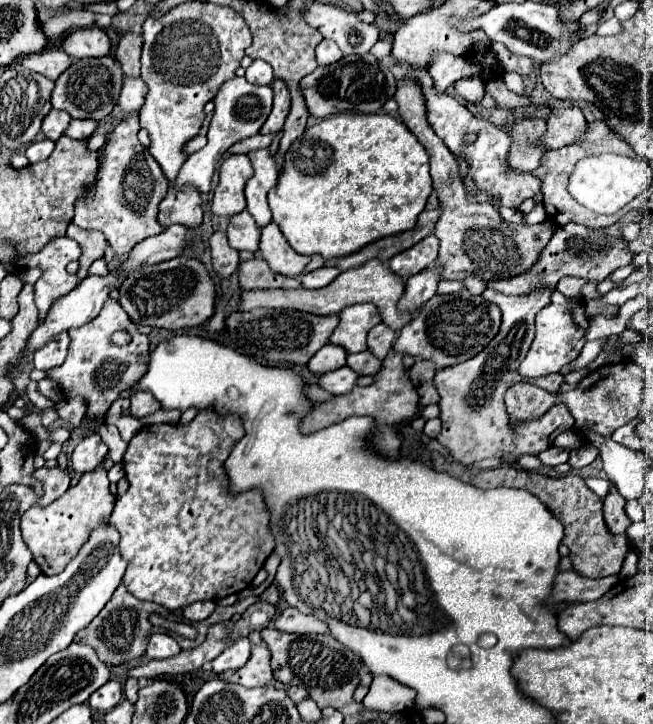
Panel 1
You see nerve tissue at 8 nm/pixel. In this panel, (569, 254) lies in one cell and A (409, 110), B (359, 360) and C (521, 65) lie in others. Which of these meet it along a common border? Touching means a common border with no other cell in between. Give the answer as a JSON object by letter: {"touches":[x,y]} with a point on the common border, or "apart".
{"A":{"touches":[528,267]},"B":"apart","C":"apart"}

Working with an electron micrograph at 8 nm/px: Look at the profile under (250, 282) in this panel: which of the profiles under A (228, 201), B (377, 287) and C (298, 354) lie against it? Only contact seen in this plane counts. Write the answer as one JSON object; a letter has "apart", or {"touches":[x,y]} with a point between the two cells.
{"A":"apart","B":{"touches":[271,288]},"C":"apart"}

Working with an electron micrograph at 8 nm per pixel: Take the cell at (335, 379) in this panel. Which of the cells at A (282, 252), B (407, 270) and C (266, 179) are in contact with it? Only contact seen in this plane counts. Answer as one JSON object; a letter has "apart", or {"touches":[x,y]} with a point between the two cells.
{"A":"apart","B":"apart","C":"apart"}

